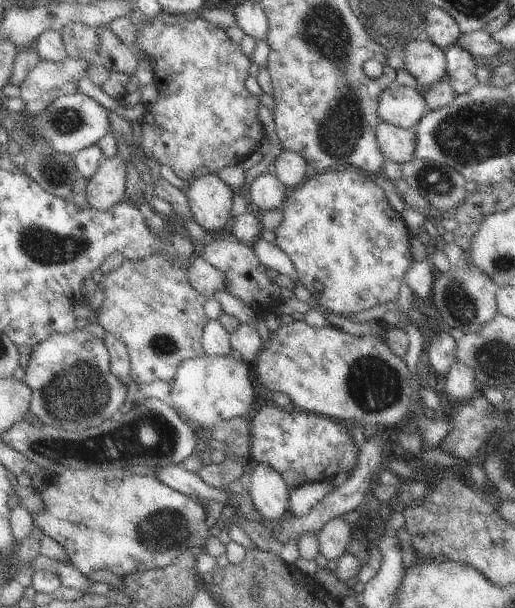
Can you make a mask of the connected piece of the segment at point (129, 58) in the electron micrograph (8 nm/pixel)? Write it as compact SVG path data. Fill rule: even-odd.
M109 25L98 27L96 29L100 40L100 49L98 50L98 61L109 72L124 72L134 76L138 65L138 57L133 48L123 44Z

